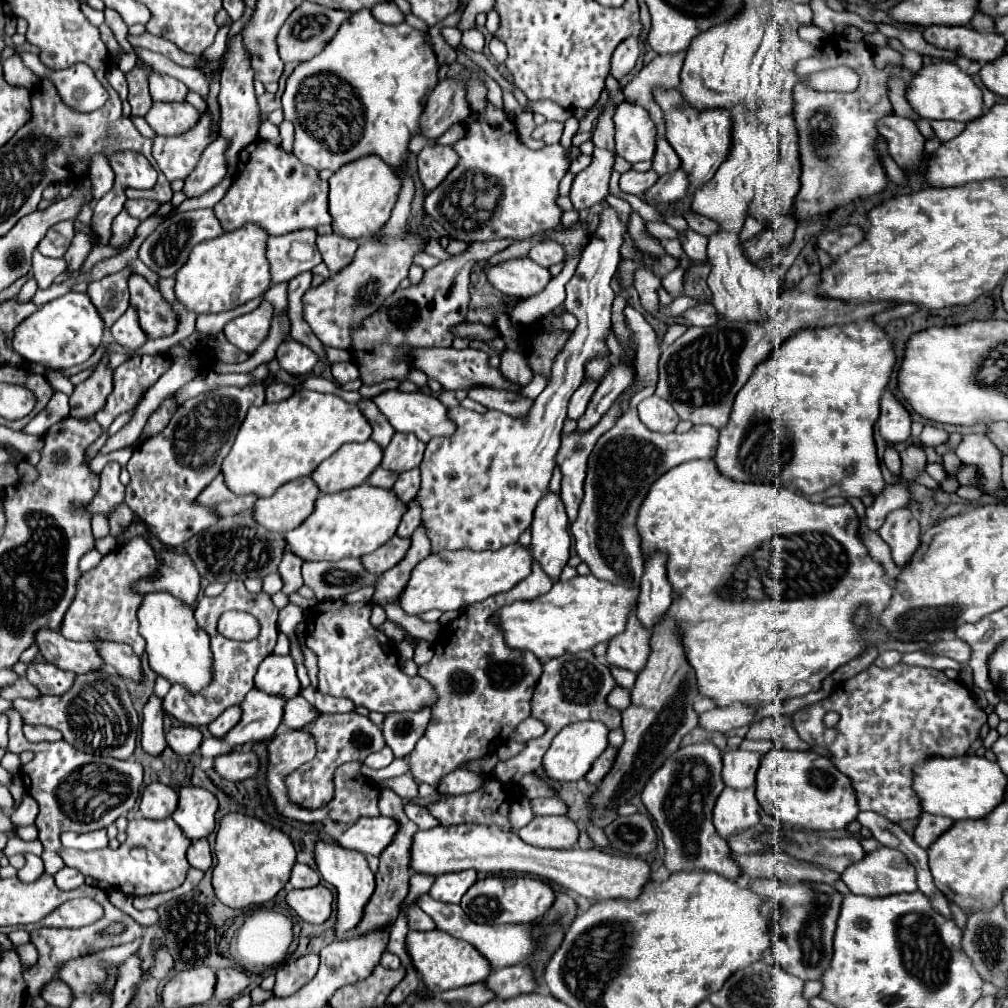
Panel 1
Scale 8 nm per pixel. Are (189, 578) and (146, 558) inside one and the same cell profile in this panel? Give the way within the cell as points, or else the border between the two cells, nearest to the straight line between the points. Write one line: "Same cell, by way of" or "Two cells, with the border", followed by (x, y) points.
Two cells, with the border (144, 594), (135, 591), (134, 584), (138, 583), (141, 579), (158, 577), (162, 567), (162, 560), (160, 560), (159, 554), (149, 543), (149, 540)

